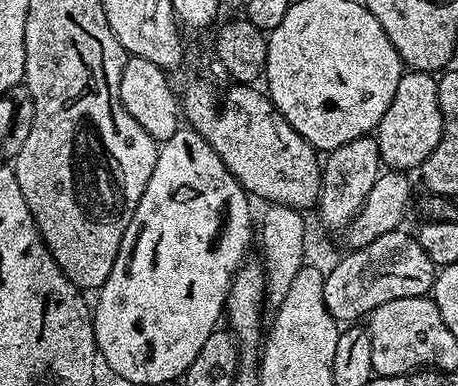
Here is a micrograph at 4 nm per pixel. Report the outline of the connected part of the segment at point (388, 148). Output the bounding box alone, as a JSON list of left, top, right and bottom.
[376,70,442,173]

